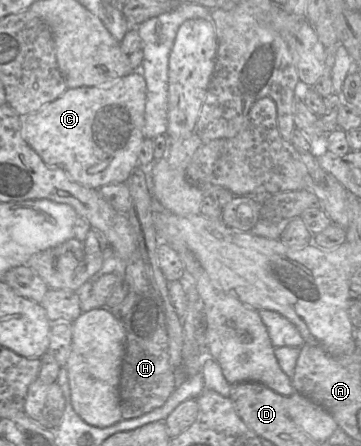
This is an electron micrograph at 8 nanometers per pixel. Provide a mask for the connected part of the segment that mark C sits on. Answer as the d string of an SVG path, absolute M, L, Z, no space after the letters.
M139 71L109 85L67 88L56 100L40 110L20 116L21 135L25 142L49 167L61 167L77 183L92 189L111 183L127 183L138 166L143 135L146 104L146 82Z

